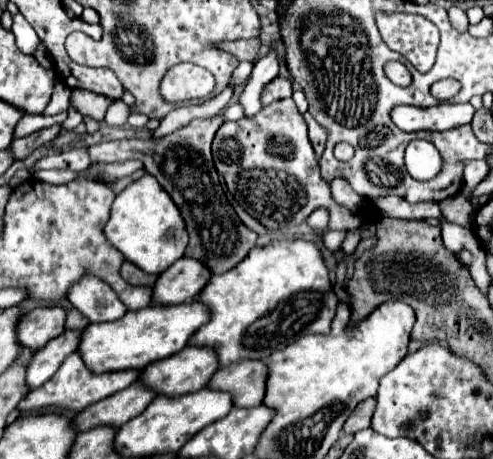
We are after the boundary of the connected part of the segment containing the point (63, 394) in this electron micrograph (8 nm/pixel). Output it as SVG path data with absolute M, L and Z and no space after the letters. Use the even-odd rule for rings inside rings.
M72 353L70 357L66 357L66 361L62 363L62 367L54 373L54 377L50 381L46 381L44 385L32 389L18 405L20 411L34 411L34 409L42 409L42 407L60 407L60 409L72 409L72 411L82 411L88 405L114 395L116 391L122 391L124 387L128 387L130 383L136 381L136 377L140 375L138 369L124 369L118 373L92 373L80 353Z

